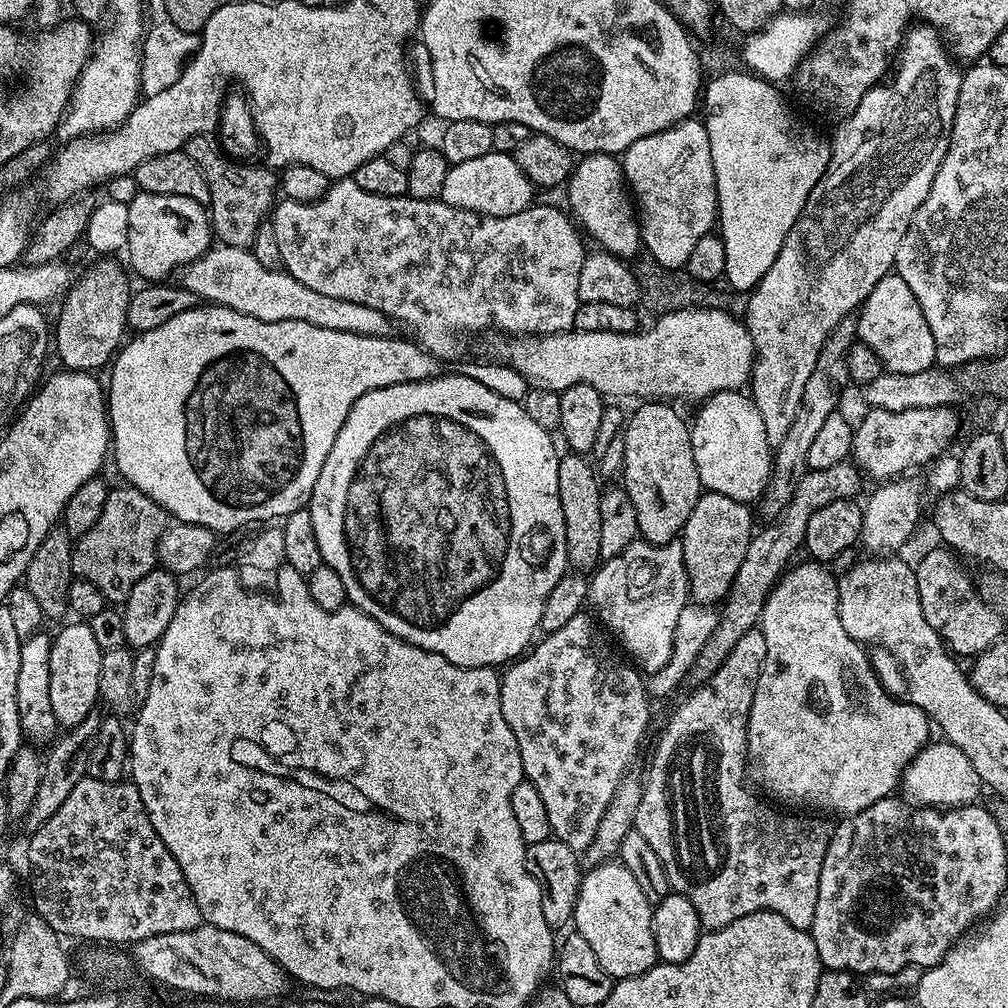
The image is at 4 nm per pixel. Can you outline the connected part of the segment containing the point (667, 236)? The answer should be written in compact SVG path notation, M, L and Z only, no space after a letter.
M689 118L676 124L672 128L667 128L661 132L650 134L646 138L638 138L638 142L630 145L624 153L622 153L622 171L631 195L634 197L634 207L638 213L640 222L640 238L642 241L642 248L651 260L659 264L661 269L675 269L680 270L685 267L690 258L690 253L694 251L694 246L698 243L698 238L709 235L713 231L714 225L717 223L717 197L714 164L711 162L710 138L707 137L707 130L705 125L696 118Z

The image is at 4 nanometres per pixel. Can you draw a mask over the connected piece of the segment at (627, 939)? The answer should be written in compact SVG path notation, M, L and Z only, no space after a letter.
M605 862L589 867L583 873L580 881L580 893L576 899L576 915L574 917L574 928L590 942L598 963L602 970L612 976L613 981L625 980L631 976L642 974L650 970L653 964L657 963L656 943L654 942L654 930L652 929L652 909L653 904L642 894L642 886L638 886L634 874L626 870L618 862Z

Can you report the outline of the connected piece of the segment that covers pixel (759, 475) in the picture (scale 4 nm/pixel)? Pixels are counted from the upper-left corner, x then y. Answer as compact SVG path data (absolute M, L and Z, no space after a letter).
M737 390L715 392L699 408L700 413L696 421L691 421L690 431L694 466L698 470L701 485L707 491L726 494L751 505L764 494L764 488L772 476L774 455L773 445L766 438L766 426L762 426L762 414L758 414L758 406L751 395Z

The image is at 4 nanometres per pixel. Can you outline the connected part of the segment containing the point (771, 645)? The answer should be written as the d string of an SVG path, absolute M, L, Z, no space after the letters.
M793 563L777 579L764 604L766 658L748 715L746 764L750 776L761 789L767 784L899 785L905 767L929 743L929 718L917 704L895 700L880 685L867 651L846 634L842 618L838 618L837 577L823 563L807 563Z

